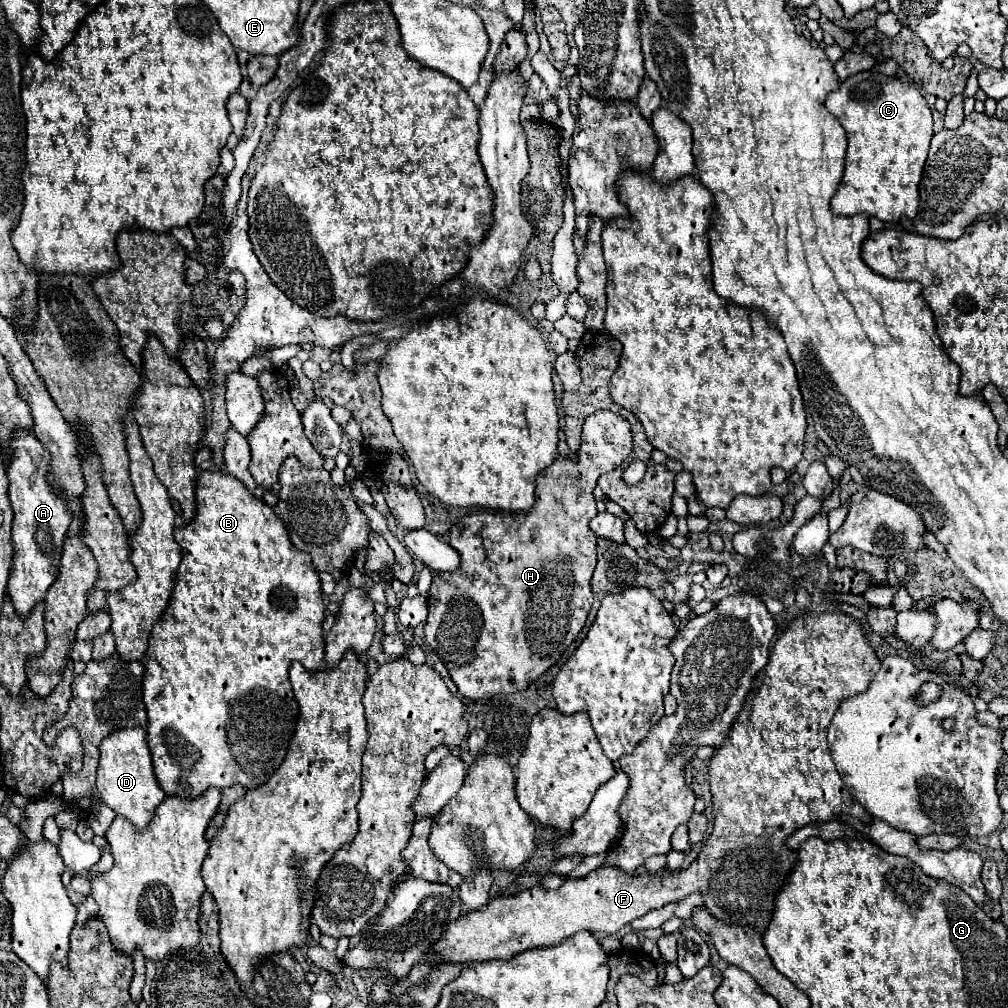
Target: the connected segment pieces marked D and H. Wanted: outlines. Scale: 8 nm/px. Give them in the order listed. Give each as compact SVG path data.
M132 727L124 731L120 729L104 737L104 741L100 743L100 767L96 787L100 799L116 815L126 817L132 825L136 825L136 829L144 829L150 823L156 807L162 803L166 793L160 789L154 777L150 749L146 743L146 731L142 727Z
M609 410L592 413L582 425L582 443L576 451L578 461L556 455L556 461L536 475L536 503L528 513L480 509L464 515L448 531L448 543L458 551L460 565L450 573L432 571L424 629L428 645L440 655L464 697L478 701L528 687L548 671L578 637L594 600L590 579L596 567L596 535L588 523L598 511L592 491L598 477L622 467L630 451L630 423Z

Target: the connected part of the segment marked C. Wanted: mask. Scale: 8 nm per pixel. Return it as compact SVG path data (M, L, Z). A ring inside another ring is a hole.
M864 71L848 77L840 87L826 97L826 109L842 123L848 137L846 169L832 197L832 211L836 215L856 215L866 213L878 217L884 223L898 223L902 217L916 217L918 213L918 183L922 179L922 169L928 157L932 131L932 109L914 85L902 83L896 77L886 77L882 73Z

